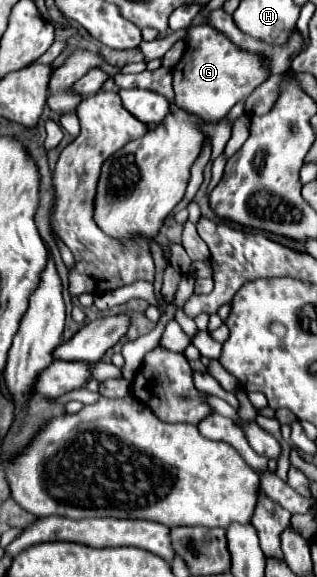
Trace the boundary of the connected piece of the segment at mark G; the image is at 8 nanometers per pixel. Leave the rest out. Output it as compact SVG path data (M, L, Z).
M202 23L196 27L186 29L186 49L180 57L180 61L174 65L172 69L172 77L174 77L174 95L176 95L176 103L198 115L202 121L220 121L236 103L244 101L258 85L262 85L270 75L268 75L268 63L264 63L264 59L260 59L260 55L248 55L248 51L244 51L242 47L236 47L226 35L218 35L220 31L216 27L212 27L210 23Z

